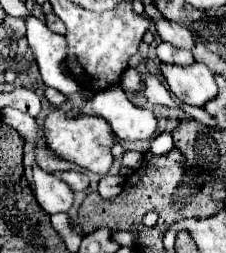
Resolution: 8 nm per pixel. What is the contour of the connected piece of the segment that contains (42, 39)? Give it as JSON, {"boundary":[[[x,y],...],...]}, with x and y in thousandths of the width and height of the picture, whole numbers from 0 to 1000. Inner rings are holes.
{"boundary":[[[150,67],[115,75],[115,107],[124,107],[115,146],[124,146],[133,194],[159,217],[168,273],[177,273],[177,296],[186,296],[204,344],[239,344],[239,352],[274,360],[301,383],[301,399],[292,399],[301,415],[319,415],[327,431],[363,431],[381,391],[354,383],[345,328],[319,328],[319,312],[292,304],[265,273],[265,249],[292,225],[292,154],[257,130],[230,130],[204,107],[204,91],[186,91]]]}

